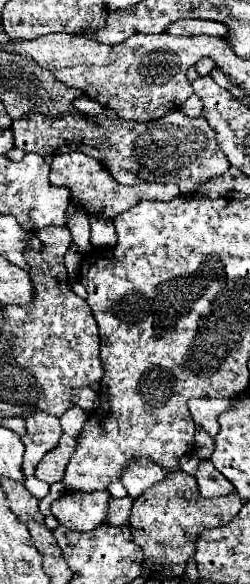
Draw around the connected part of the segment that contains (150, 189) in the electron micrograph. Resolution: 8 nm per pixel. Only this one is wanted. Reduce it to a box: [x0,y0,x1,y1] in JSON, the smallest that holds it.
[50,152,180,218]

